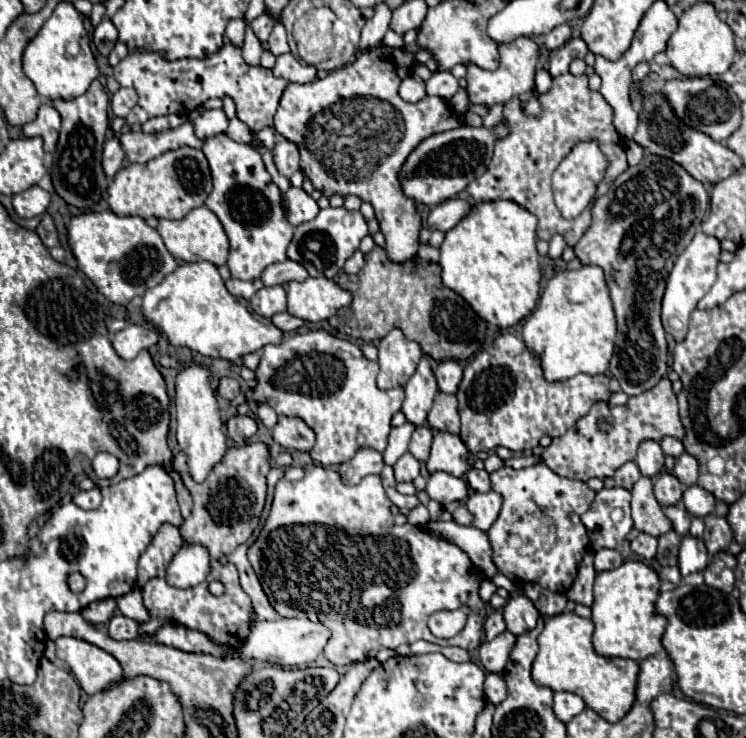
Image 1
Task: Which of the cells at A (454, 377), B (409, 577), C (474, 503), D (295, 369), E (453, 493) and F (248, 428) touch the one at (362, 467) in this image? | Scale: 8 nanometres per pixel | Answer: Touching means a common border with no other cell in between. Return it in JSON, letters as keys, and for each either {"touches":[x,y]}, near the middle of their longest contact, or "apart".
{"A":"apart","B":{"touches":[351,483]},"C":"apart","D":{"touches":[357,451]},"E":"apart","F":"apart"}

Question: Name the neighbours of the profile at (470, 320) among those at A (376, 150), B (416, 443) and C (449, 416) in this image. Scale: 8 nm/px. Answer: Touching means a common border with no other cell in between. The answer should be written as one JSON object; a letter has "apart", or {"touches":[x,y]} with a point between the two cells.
{"A":{"touches":[394,260]},"B":"apart","C":"apart"}

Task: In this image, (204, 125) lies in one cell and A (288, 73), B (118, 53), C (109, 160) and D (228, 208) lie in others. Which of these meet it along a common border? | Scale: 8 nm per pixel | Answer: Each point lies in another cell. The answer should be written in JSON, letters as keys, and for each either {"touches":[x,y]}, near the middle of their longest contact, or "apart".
{"A":"apart","B":"apart","C":"apart","D":{"touches":[214,134]}}

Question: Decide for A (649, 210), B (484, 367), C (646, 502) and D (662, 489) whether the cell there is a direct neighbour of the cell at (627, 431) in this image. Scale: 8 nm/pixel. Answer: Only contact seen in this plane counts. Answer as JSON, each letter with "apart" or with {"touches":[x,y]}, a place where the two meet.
{"A":{"touches":[648,388]},"B":{"touches":[579,418]},"C":"apart","D":"apart"}

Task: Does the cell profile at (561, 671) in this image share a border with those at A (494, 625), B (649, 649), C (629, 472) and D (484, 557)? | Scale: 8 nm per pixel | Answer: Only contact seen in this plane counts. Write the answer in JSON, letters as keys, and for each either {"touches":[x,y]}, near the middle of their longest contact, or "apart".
{"A":"apart","B":{"touches":[603,654]},"C":"apart","D":"apart"}

